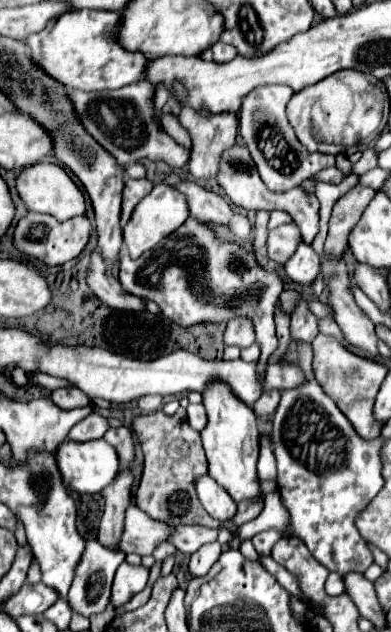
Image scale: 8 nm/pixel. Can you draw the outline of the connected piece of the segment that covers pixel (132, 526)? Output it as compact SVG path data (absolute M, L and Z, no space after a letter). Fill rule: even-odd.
M133 503L125 515L125 531L121 537L121 551L123 553L137 553L137 555L153 555L155 547L161 543L171 541L175 529L171 525L163 525L147 517L139 507Z

